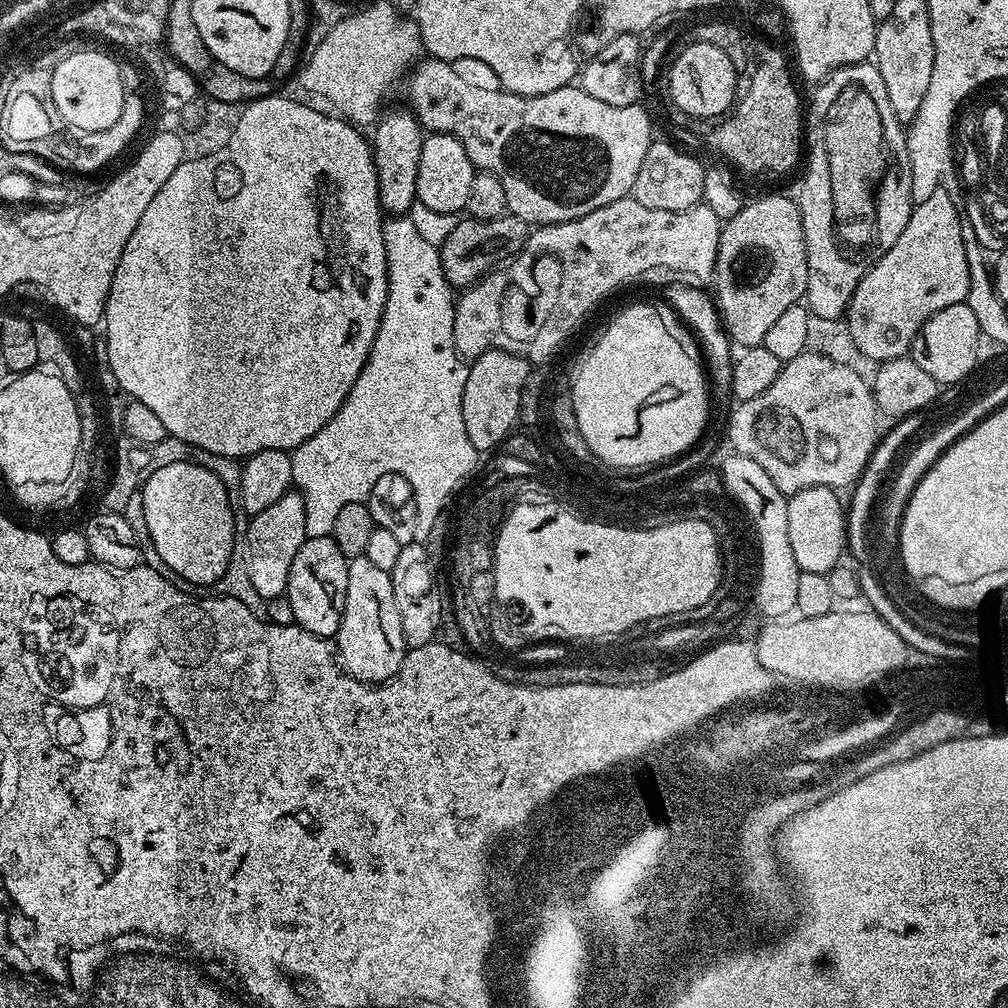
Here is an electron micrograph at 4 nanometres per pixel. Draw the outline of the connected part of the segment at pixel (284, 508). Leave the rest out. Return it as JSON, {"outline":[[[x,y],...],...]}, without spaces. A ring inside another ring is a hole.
{"outline":[[[289,490],[282,498],[278,498],[278,502],[274,502],[274,506],[270,506],[267,510],[262,510],[262,514],[251,517],[249,522],[248,538],[250,542],[250,564],[248,570],[248,584],[258,595],[261,601],[267,602],[276,596],[283,596],[288,591],[288,579],[290,578],[290,566],[294,566],[294,554],[298,554],[298,550],[308,539],[306,534],[306,506],[304,498],[299,492]]]}

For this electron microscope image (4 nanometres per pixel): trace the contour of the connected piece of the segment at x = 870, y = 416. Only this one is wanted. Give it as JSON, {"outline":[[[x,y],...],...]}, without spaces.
{"outline":[[[805,350],[798,358],[787,361],[781,367],[778,378],[774,378],[772,385],[763,394],[758,394],[758,398],[739,401],[735,406],[737,408],[733,410],[732,417],[728,420],[727,440],[734,444],[735,451],[739,455],[754,458],[754,462],[758,462],[758,466],[762,466],[762,470],[766,470],[766,474],[770,474],[774,486],[778,486],[778,490],[782,490],[785,494],[806,490],[810,486],[822,486],[823,488],[835,488],[837,490],[851,489],[860,479],[860,475],[864,473],[864,467],[867,466],[868,459],[871,458],[872,451],[878,442],[878,435],[876,436],[878,411],[872,398],[869,381],[856,373],[849,364],[841,364],[839,359],[826,356],[823,352]]]}

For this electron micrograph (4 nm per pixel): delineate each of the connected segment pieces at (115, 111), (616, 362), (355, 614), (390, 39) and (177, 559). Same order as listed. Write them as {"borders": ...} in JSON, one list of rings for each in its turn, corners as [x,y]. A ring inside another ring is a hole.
{"borders":[[[[74,50],[68,56],[61,56],[51,68],[52,97],[58,114],[78,126],[78,130],[106,130],[118,114],[122,114],[122,102],[126,89],[119,76],[120,65],[104,52],[82,52]]],[[[632,304],[624,308],[608,324],[604,333],[599,333],[595,339],[600,343],[600,348],[592,352],[592,360],[584,364],[584,372],[580,372],[580,380],[576,380],[576,412],[580,412],[580,428],[584,428],[584,436],[588,436],[588,444],[609,460],[611,464],[644,464],[654,462],[656,465],[663,465],[673,458],[679,458],[689,451],[697,443],[696,440],[704,432],[708,424],[708,400],[710,401],[710,384],[706,379],[706,372],[703,367],[680,345],[680,340],[668,329],[668,324],[656,313],[652,304]]],[[[365,556],[349,559],[346,602],[340,628],[334,637],[334,648],[349,676],[373,686],[391,680],[404,665],[406,645],[402,634],[402,618],[398,618],[398,602],[394,602],[391,575],[374,566],[374,562]]],[[[372,4],[369,8],[354,10],[348,17],[343,18],[332,28],[323,33],[325,35],[316,44],[316,49],[307,53],[302,67],[299,69],[300,84],[308,92],[321,96],[326,103],[332,104],[331,111],[341,120],[356,125],[361,130],[368,130],[375,125],[381,115],[380,102],[384,91],[391,86],[400,71],[411,69],[421,59],[424,44],[420,40],[420,28],[415,19],[400,18],[398,8],[392,4]]],[[[190,462],[164,464],[154,470],[154,474],[150,474],[150,478],[143,484],[138,496],[138,504],[139,502],[144,507],[144,524],[148,527],[152,548],[160,555],[167,571],[176,571],[194,586],[214,584],[225,579],[231,562],[235,528],[227,492],[223,488],[223,482],[213,472]]]]}

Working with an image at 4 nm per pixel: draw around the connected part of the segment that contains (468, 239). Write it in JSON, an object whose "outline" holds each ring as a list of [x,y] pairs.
{"outline":[[[511,214],[493,220],[460,219],[464,220],[458,221],[449,230],[444,244],[439,245],[444,277],[456,290],[463,290],[475,284],[481,276],[493,271],[501,262],[515,256],[524,245],[530,231],[530,226],[525,220]]]}

